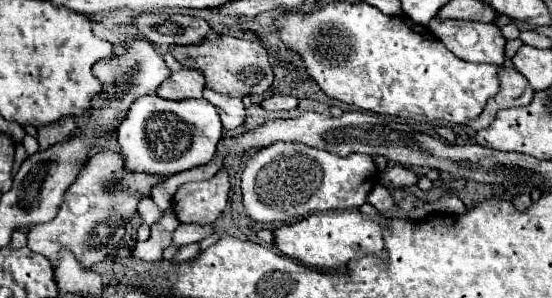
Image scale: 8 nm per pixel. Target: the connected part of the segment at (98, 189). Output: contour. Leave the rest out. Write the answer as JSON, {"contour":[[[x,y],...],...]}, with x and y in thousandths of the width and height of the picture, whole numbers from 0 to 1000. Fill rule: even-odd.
{"contour":[[[181,507],[159,534],[156,560],[141,581],[141,601],[120,634],[116,674],[105,701],[105,721],[76,755],[62,755],[51,775],[51,836],[80,856],[94,896],[105,876],[112,836],[127,836],[149,896],[167,896],[185,883],[203,829],[225,795],[225,755],[246,715],[246,688],[257,654],[272,654],[275,628],[290,607],[257,587],[232,581],[225,567],[217,513]]]}

